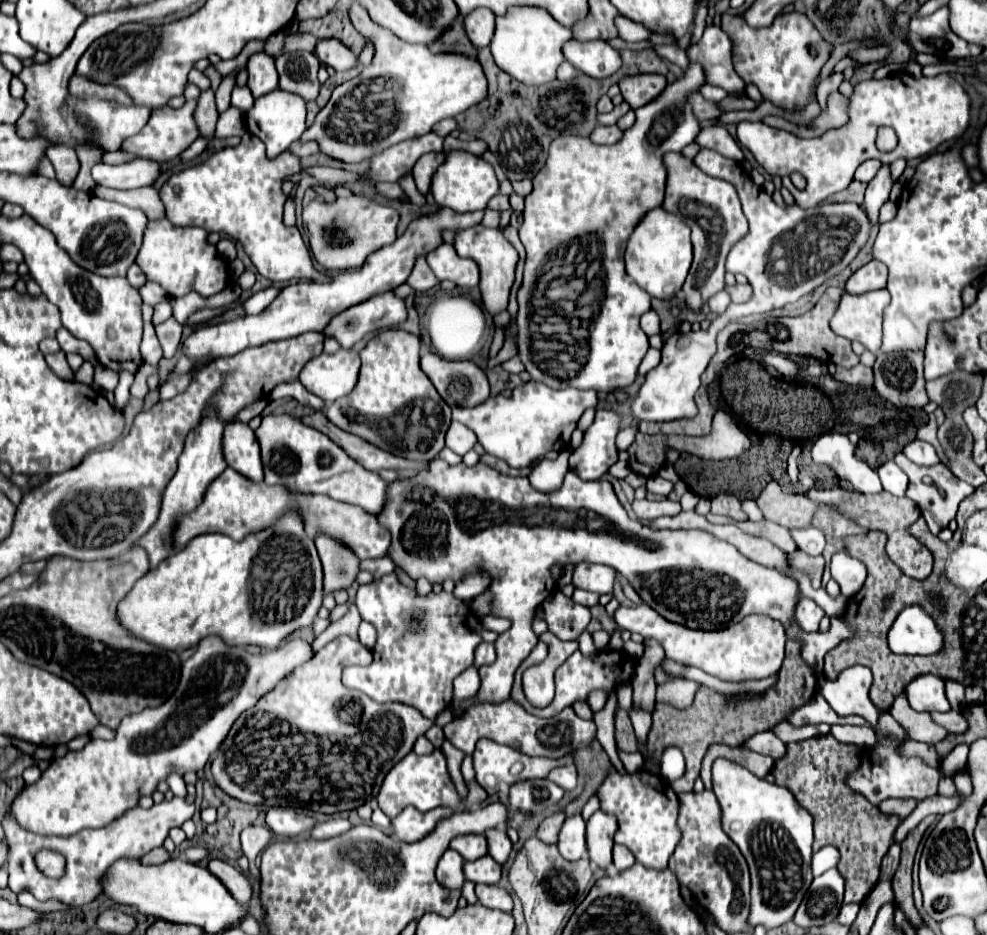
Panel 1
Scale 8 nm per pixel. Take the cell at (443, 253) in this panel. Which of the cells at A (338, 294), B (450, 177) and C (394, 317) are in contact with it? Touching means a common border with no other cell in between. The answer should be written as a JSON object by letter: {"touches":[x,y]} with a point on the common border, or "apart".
{"A":{"touches":[434,248]},"B":"apart","C":"apart"}

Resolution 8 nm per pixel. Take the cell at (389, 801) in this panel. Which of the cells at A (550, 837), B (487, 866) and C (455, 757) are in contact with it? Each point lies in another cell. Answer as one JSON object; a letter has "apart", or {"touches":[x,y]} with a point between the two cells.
{"A":"apart","B":"apart","C":{"touches":[451,779]}}

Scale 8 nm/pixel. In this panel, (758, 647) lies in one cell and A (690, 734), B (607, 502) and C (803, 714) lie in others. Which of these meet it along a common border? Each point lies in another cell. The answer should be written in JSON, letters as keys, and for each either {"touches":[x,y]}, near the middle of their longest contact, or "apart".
{"A":{"touches":[784,656]},"B":{"touches":[722,628]},"C":"apart"}

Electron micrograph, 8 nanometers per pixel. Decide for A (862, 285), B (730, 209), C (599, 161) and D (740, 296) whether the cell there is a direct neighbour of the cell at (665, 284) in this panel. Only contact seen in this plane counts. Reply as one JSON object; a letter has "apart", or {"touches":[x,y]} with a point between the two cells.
{"A":"apart","B":{"touches":[690,240]},"C":{"touches":[625,251]},"D":"apart"}

